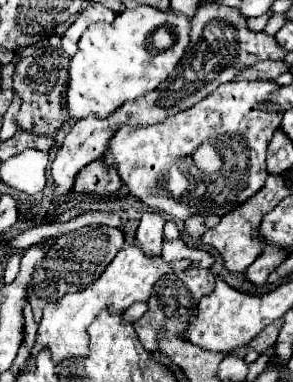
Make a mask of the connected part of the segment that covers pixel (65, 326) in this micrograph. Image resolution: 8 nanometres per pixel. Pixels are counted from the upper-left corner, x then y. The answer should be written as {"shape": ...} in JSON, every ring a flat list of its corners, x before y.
{"shape":[[135,244,121,248,119,254,113,258,113,262,105,268,105,272,89,288,85,288,77,294,63,296,61,300,51,302,43,308,43,318,39,322,35,346,47,348,51,352,51,358,55,364,61,364,63,360,71,360,71,358,85,358,89,354,87,328,101,310,121,314,135,302,147,302,151,296,153,284,161,276,165,276,167,272,185,270,187,266,189,266,189,260,167,264,167,262,163,262,163,258,149,258]]}

